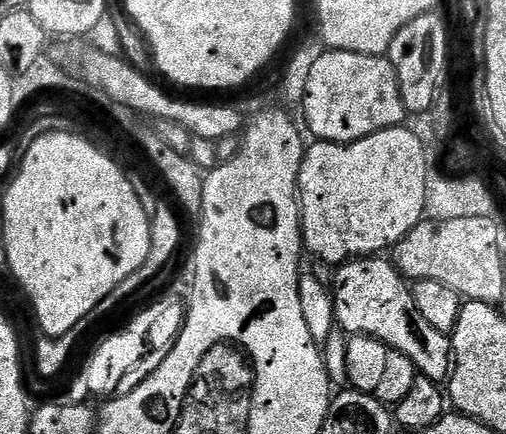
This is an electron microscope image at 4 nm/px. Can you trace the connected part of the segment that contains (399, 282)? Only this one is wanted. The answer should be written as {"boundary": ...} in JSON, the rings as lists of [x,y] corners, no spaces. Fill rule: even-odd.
{"boundary":[[[382,255],[360,257],[337,266],[333,273],[334,320],[339,330],[347,329],[350,335],[374,337],[400,351],[427,382],[442,383],[449,378],[452,372],[451,338],[436,331],[436,327],[420,315],[411,286],[398,272],[393,260]]]}

